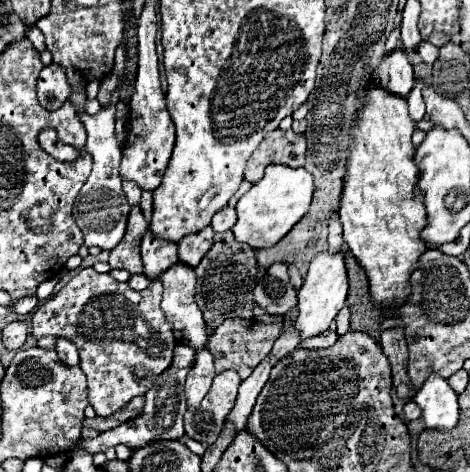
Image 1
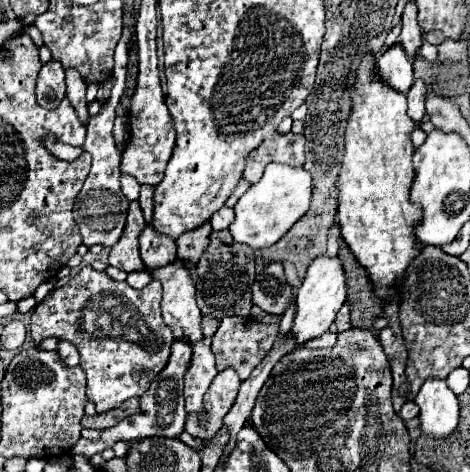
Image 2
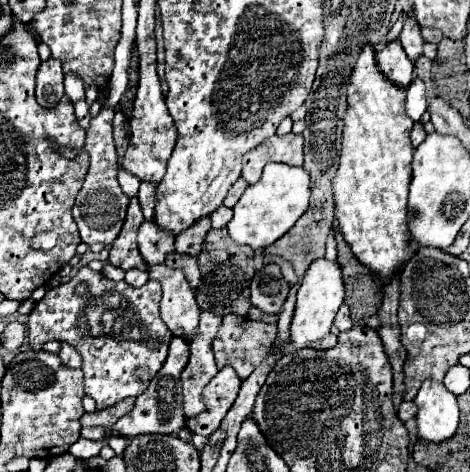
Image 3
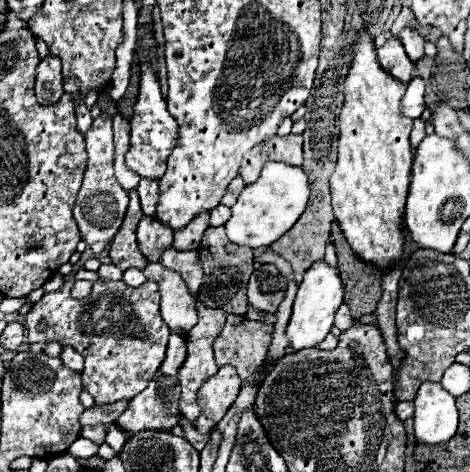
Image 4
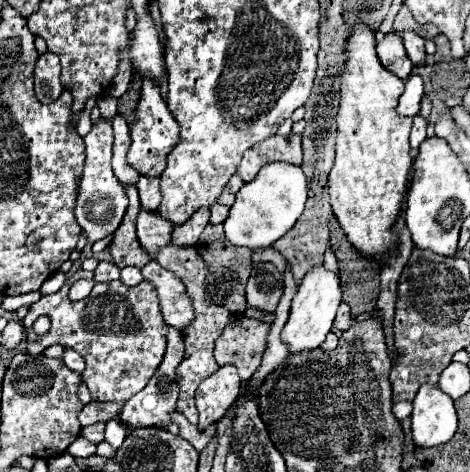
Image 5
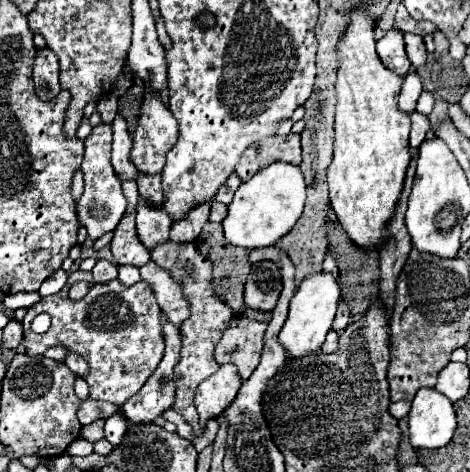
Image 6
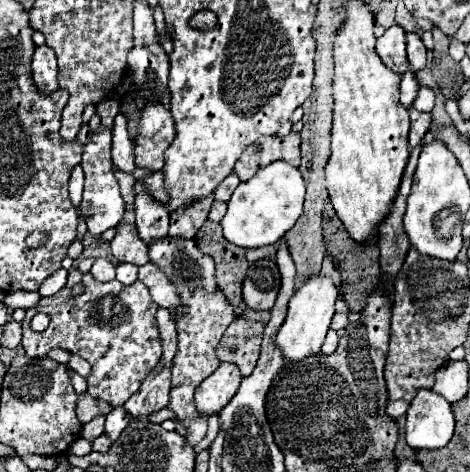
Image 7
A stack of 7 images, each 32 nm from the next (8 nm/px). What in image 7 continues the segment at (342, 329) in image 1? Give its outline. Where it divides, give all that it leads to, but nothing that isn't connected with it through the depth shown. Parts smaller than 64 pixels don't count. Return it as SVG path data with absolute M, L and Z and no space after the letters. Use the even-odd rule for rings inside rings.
M336 304L336 312L334 312L330 328L340 330L340 328L346 328L346 324L348 324L348 306L346 304Z

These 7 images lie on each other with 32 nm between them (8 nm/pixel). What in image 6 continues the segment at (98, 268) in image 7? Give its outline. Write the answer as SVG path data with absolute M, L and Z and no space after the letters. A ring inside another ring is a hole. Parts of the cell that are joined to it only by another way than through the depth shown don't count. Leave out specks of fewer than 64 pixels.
M98 260L96 266L92 268L92 278L96 282L110 282L116 276L118 276L118 268L114 264L110 264L108 260Z

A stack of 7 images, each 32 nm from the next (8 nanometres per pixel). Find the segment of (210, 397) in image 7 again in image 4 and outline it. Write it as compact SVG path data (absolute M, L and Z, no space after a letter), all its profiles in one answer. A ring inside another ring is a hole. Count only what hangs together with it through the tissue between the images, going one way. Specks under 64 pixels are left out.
M222 366L214 376L210 376L210 380L206 380L200 386L198 392L200 416L194 424L200 434L208 434L212 428L216 428L216 424L234 404L240 388L242 380L236 374L236 368L232 366Z

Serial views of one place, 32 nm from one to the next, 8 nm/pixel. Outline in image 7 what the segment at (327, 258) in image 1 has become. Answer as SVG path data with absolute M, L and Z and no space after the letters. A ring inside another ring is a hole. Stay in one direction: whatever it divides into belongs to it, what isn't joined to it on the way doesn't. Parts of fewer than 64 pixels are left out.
M310 278L290 300L288 314L282 328L276 334L276 346L280 348L286 362L300 362L306 356L314 356L320 352L324 336L328 332L330 320L334 316L334 302L336 302L336 286L330 278Z

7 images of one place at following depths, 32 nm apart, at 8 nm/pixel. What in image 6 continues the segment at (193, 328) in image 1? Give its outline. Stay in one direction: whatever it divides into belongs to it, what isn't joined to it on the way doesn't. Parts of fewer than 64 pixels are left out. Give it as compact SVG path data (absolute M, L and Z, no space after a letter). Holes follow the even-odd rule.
M148 262L140 268L140 276L144 282L150 284L156 302L160 304L162 312L166 312L168 320L176 326L180 326L180 322L184 322L188 318L188 302L184 300L180 286L172 280L172 276L162 270L160 266Z

